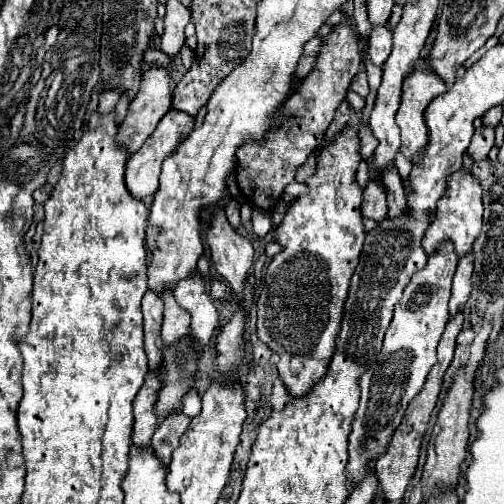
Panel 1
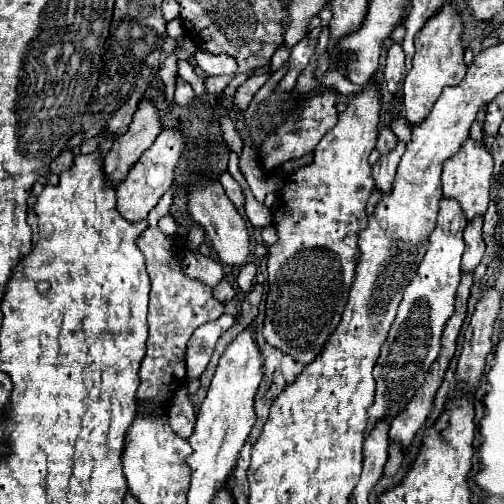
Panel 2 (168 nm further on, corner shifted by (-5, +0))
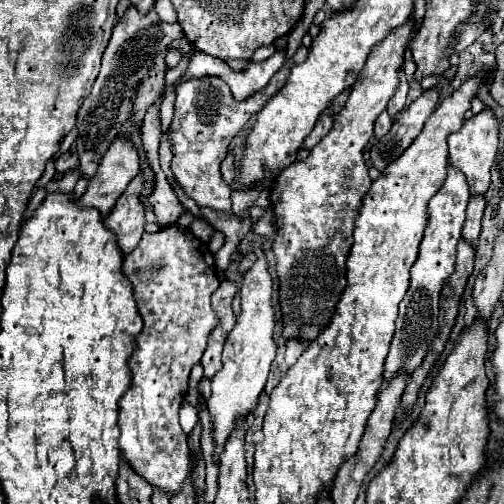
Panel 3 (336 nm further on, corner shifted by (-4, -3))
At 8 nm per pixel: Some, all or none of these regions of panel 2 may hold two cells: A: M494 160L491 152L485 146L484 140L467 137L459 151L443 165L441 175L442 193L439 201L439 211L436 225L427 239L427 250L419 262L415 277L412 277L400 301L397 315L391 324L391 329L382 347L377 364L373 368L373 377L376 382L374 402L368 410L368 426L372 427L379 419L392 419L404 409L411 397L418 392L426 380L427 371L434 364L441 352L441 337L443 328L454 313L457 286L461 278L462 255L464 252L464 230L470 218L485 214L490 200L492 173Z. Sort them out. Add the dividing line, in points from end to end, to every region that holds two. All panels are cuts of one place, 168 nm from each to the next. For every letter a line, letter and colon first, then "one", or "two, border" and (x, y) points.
A: two, border (442, 196), (454, 198), (462, 208), (464, 217), (467, 220)

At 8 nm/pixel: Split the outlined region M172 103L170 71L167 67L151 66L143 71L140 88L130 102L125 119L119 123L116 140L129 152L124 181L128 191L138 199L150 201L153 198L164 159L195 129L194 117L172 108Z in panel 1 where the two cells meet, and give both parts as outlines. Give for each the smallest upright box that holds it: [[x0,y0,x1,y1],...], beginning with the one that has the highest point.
[[116,66,173,154],[125,109,195,201]]

